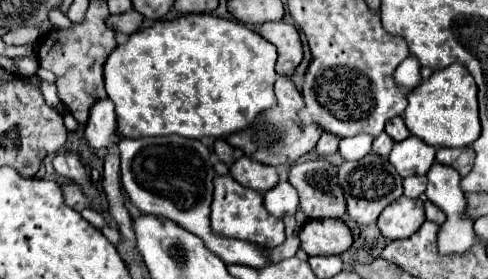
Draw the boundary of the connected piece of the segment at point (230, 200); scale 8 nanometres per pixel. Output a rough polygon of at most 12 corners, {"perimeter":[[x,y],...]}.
{"perimeter":[[214,178],[214,234],[280,246],[284,222],[262,194]]}

